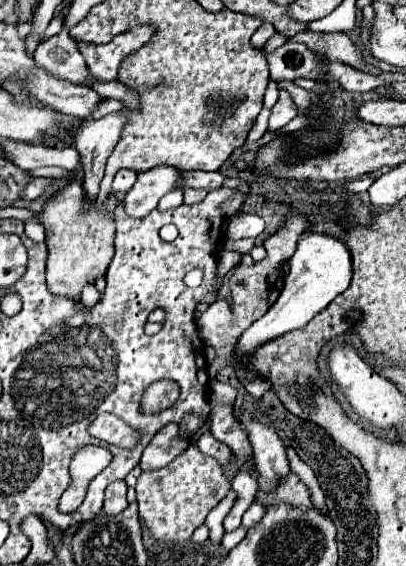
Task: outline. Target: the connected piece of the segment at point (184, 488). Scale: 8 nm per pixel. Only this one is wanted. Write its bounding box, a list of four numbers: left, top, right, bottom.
[137,444,231,542]

